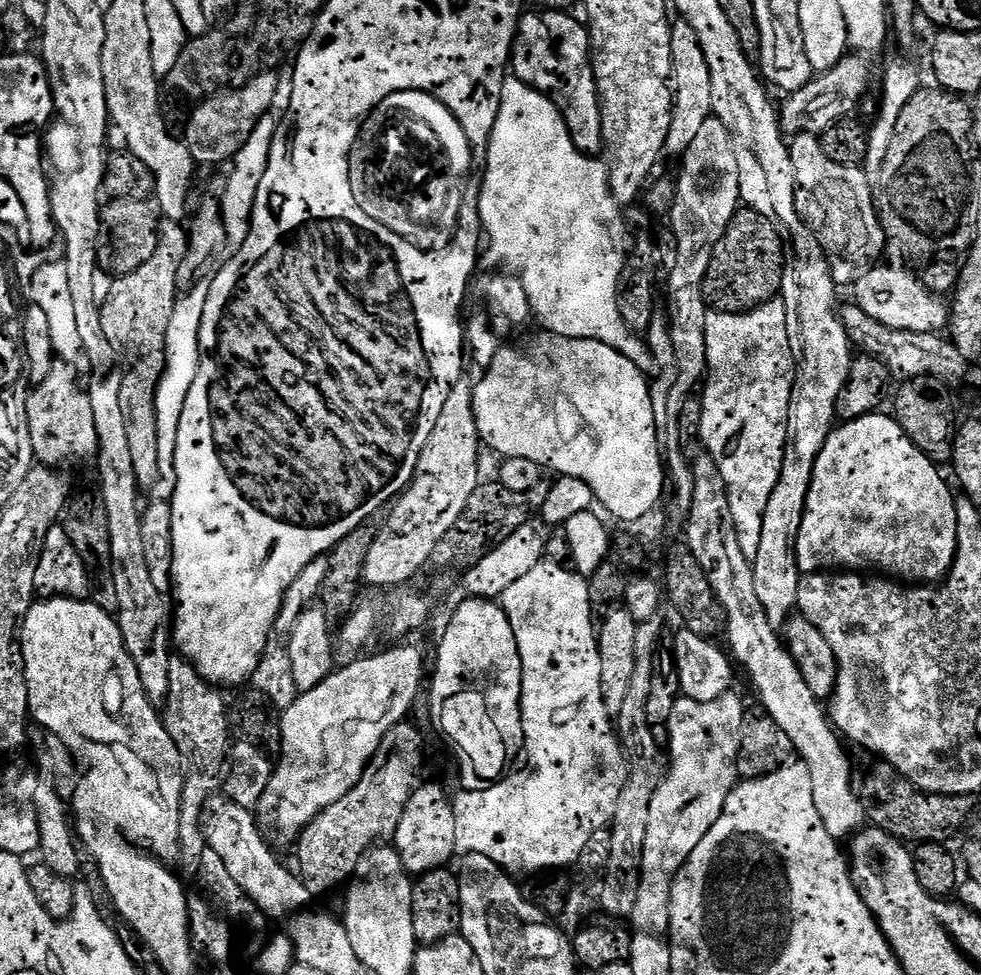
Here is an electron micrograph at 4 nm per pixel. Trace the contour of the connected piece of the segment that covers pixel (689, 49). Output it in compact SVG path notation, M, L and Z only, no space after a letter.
M677 19L670 34L670 50L672 51L672 78L674 99L672 101L672 117L670 118L670 134L666 134L664 151L670 157L683 157L685 150L698 138L702 125L713 119L712 87L710 86L710 66L706 64L706 54L702 54L702 42L698 42L698 34L690 22Z

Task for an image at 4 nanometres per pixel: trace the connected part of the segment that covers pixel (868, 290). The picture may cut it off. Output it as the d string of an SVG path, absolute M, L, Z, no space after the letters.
M874 267L866 274L862 274L862 278L858 278L858 282L854 285L854 292L856 292L854 302L857 306L872 318L877 319L878 322L882 322L882 325L893 327L894 330L935 332L940 334L949 327L949 305L939 295L927 289L919 275L914 274L914 276L911 276L904 268Z

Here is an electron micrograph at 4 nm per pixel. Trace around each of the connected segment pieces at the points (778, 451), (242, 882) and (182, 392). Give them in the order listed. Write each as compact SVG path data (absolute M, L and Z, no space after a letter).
M783 299L771 300L753 312L709 311L706 318L706 354L708 366L703 385L704 413L700 438L722 478L728 483L728 497L742 552L754 558L758 554L758 542L762 542L762 514L766 514L766 502L770 502L770 494L774 494L774 486L778 486L778 478L782 474L784 451L788 445L790 398L797 374L796 360L790 350Z
M228 802L225 805L225 808L217 810L216 821L207 825L208 847L216 851L222 862L226 862L226 870L230 870L242 890L273 921L284 920L287 916L310 907L314 899L312 889L293 869L292 873L276 861L271 846L264 841L264 836L256 825L257 817L249 809L237 804Z
M201 277L199 283L191 290L185 291L177 299L170 314L170 324L166 326L166 362L160 385L156 390L156 421L158 422L158 470L160 479L151 485L151 495L157 500L171 501L176 489L176 467L174 454L178 442L178 426L182 422L182 410L186 406L186 394L194 386L200 361L200 309L201 302L209 297L211 279Z

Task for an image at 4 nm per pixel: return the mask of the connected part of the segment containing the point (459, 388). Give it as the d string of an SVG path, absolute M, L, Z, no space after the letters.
M462 378L450 394L446 394L442 414L438 414L438 422L434 422L434 430L430 430L430 438L426 438L426 446L422 446L416 473L392 504L390 518L382 526L378 538L374 538L370 554L366 554L365 585L392 590L407 585L404 584L407 580L429 567L434 546L446 538L466 510L470 494L482 483L480 448L482 441L474 418L474 384L471 379Z

